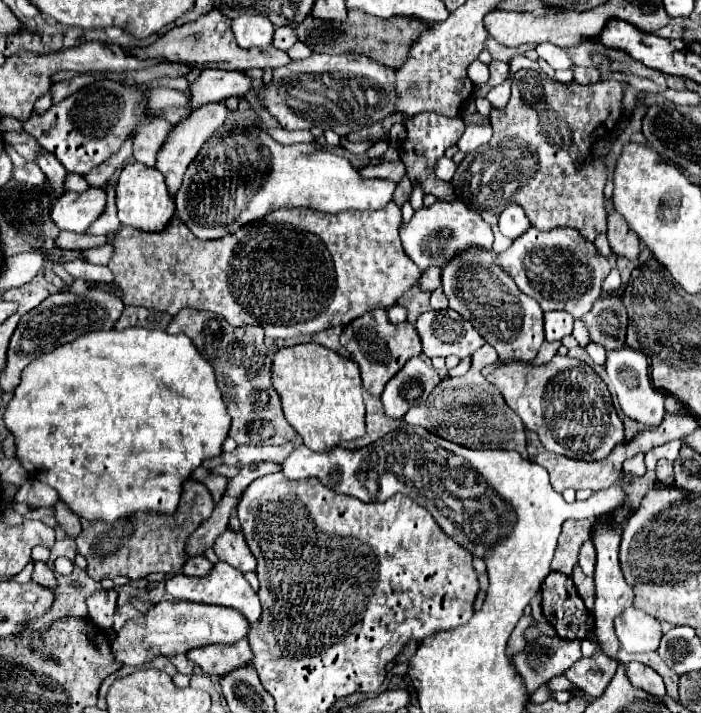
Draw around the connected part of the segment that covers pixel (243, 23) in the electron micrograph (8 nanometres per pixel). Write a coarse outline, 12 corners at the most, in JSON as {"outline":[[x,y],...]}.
{"outline":[[264,15],[232,21],[240,47],[270,47],[274,25]]}

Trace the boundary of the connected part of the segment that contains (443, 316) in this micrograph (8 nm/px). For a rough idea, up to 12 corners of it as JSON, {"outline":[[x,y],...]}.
{"outline":[[452,309],[416,321],[424,355],[464,359],[486,343]]}

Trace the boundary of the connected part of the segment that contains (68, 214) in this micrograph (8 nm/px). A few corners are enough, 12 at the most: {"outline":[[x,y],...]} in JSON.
{"outline":[[100,187],[52,199],[50,219],[84,233],[104,211]]}

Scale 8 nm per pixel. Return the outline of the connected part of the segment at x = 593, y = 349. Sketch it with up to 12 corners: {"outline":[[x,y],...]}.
{"outline":[[590,341],[586,353],[598,365],[606,361],[606,349]]}

